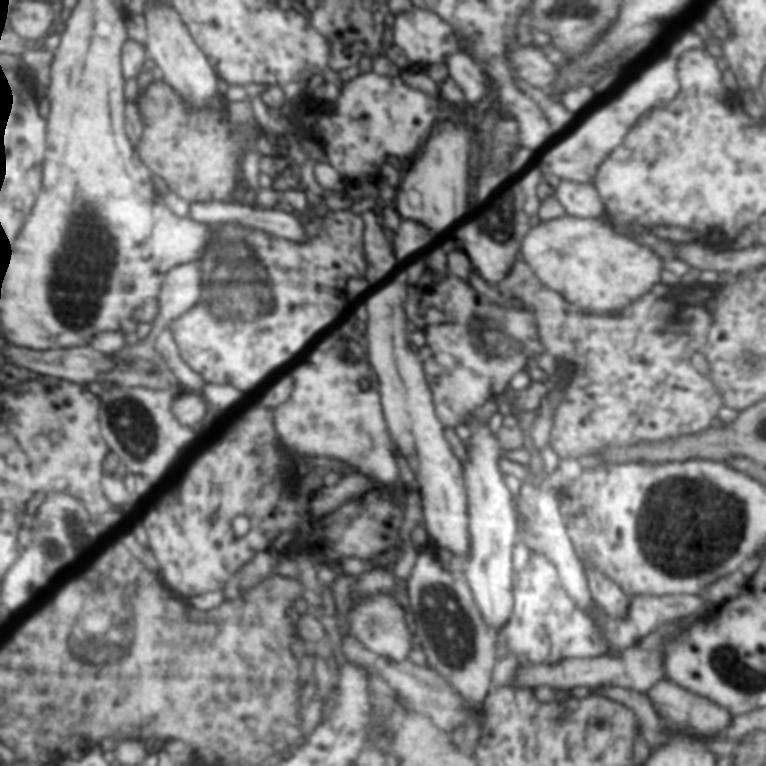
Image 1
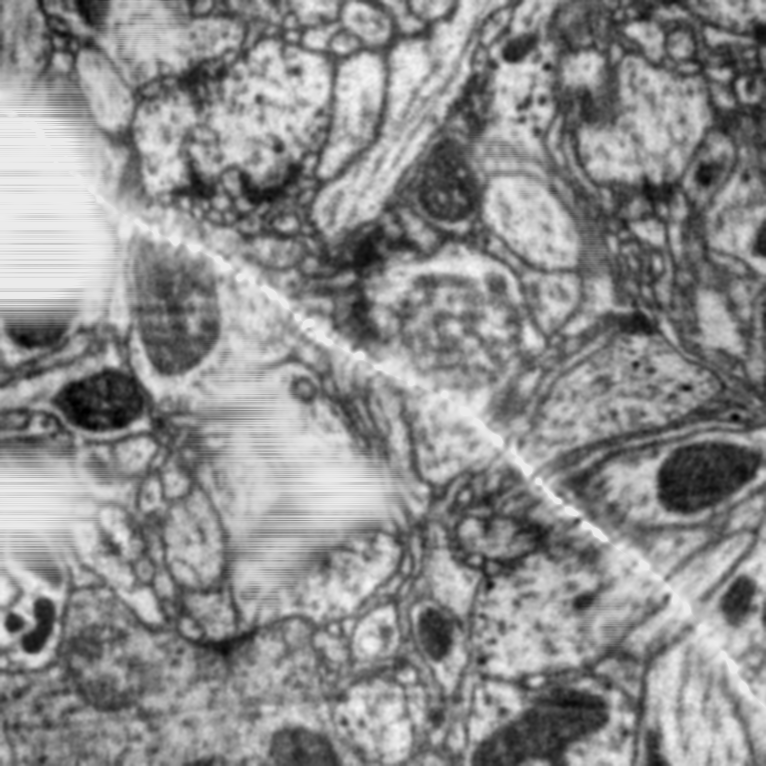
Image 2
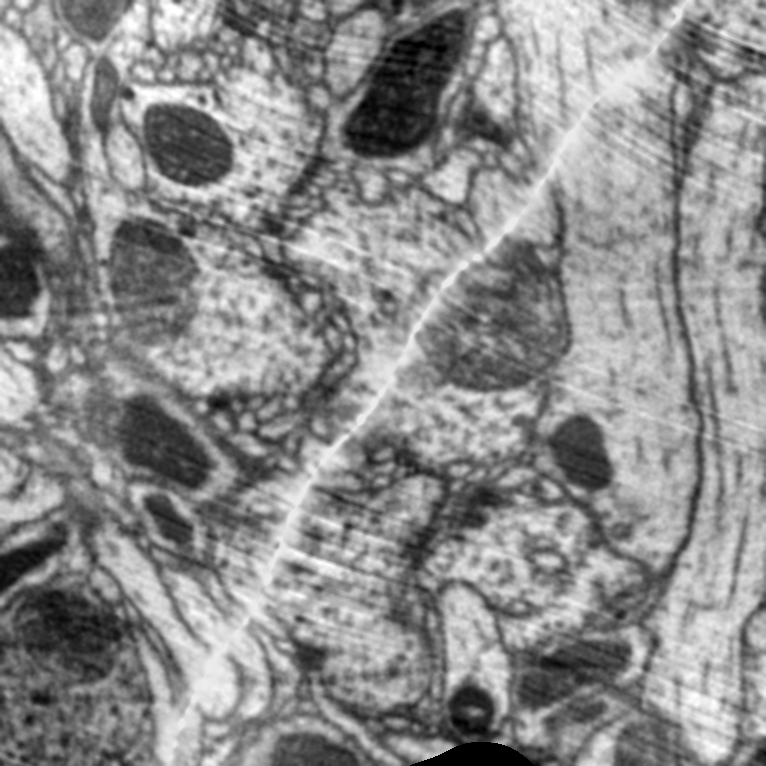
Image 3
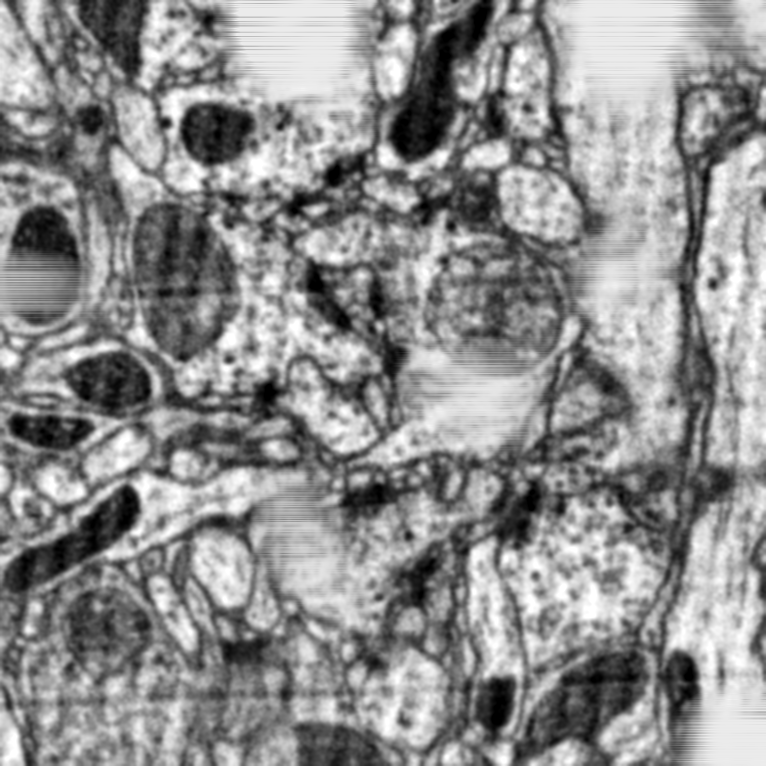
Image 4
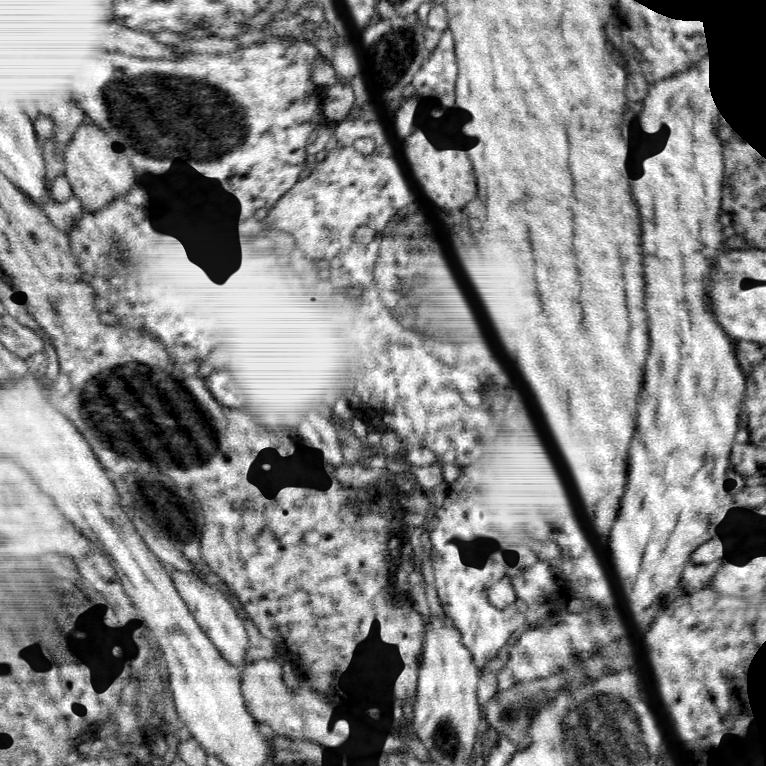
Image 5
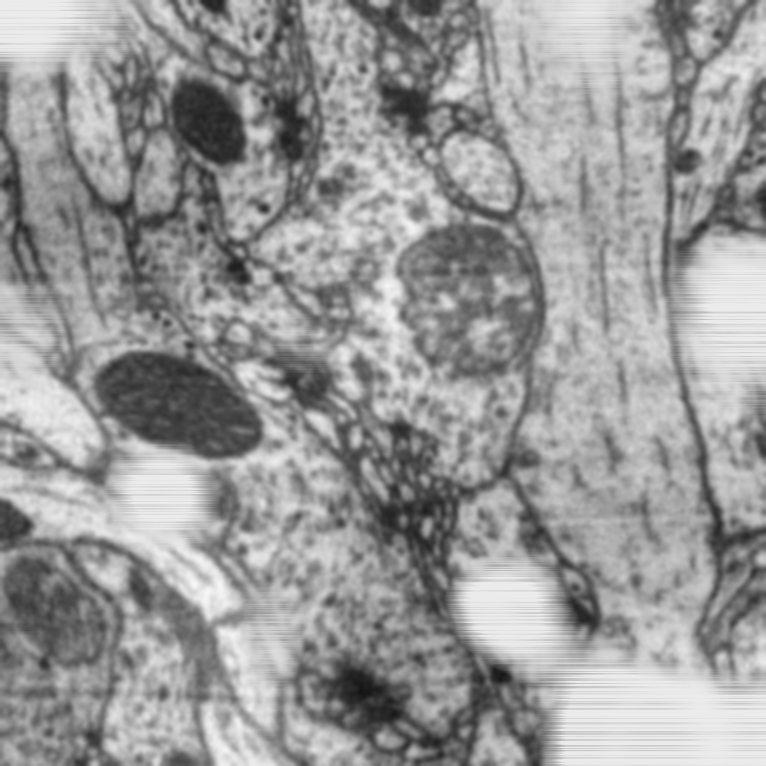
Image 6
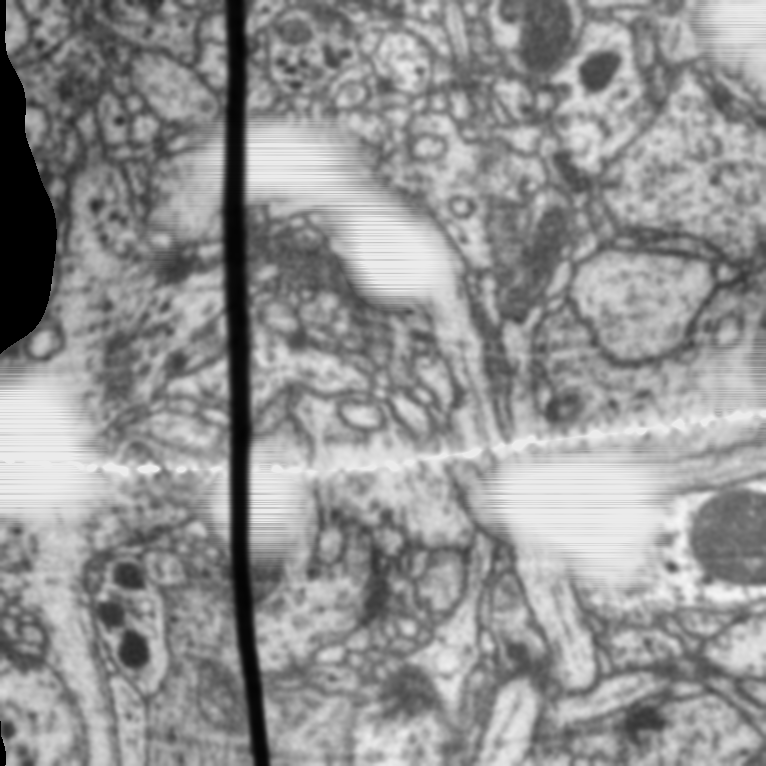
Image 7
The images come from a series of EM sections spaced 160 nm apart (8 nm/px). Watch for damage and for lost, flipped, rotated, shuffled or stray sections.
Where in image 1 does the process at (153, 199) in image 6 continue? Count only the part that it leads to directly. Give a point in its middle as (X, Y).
(186, 68)

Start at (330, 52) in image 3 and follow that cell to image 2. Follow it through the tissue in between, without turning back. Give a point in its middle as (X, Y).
(360, 75)

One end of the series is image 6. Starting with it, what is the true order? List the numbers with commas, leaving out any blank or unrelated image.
6, 5, 3, 4, 2, 1, 7

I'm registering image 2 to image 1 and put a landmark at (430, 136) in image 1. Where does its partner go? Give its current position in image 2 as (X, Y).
(342, 107)

